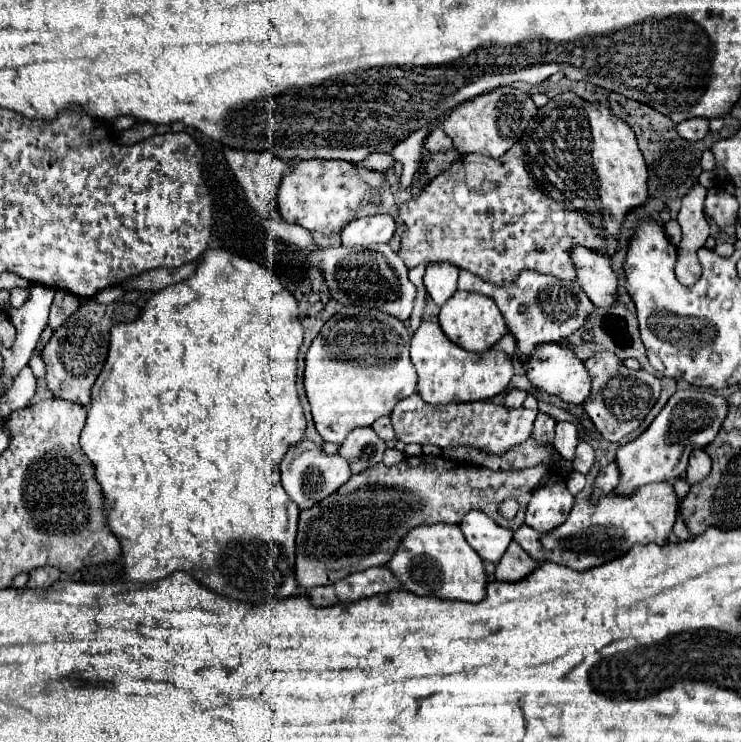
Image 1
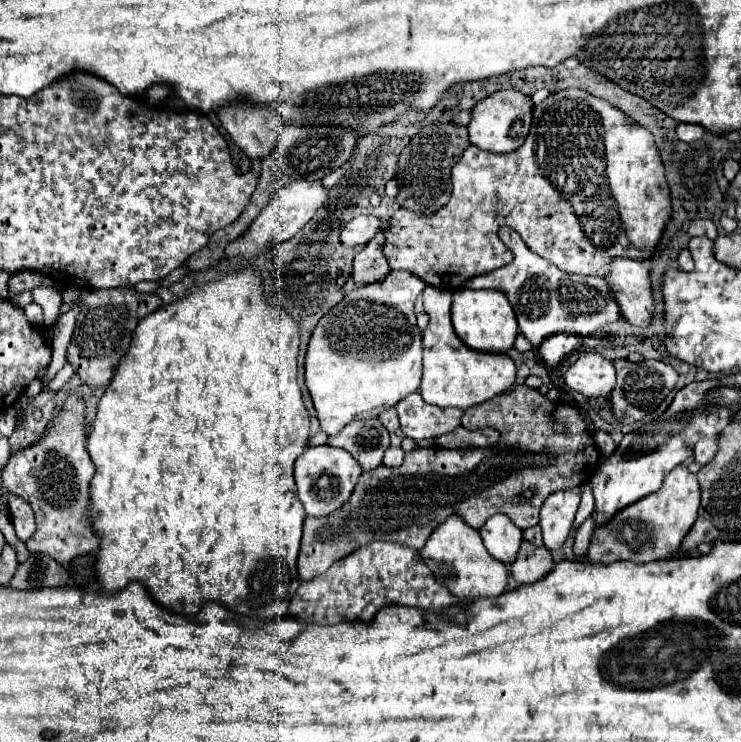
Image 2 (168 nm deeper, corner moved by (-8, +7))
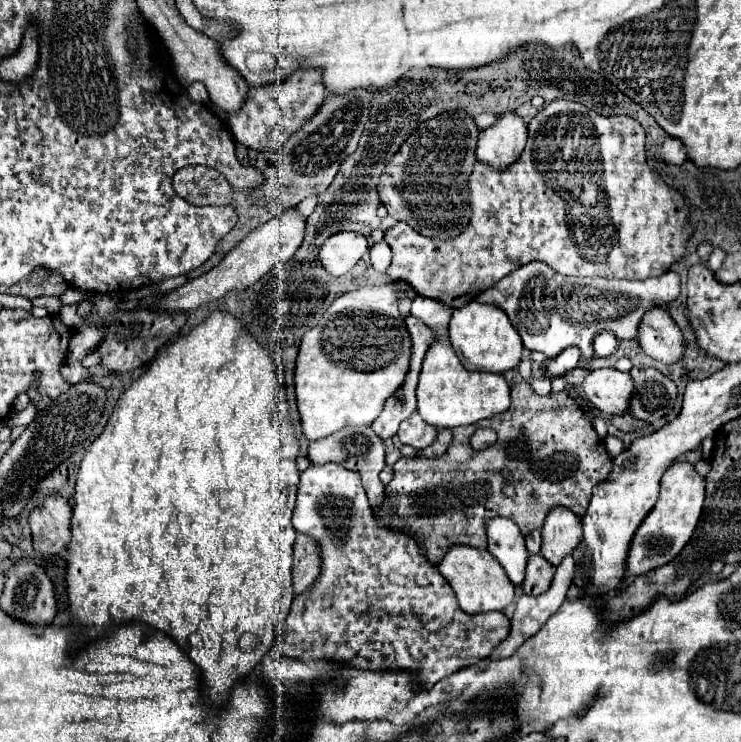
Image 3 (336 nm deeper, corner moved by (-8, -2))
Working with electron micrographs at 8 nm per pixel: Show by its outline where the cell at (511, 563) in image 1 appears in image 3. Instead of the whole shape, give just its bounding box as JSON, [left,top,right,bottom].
[522,554,554,596]

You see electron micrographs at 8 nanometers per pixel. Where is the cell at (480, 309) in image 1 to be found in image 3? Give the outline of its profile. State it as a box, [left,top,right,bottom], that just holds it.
[450,300,522,374]

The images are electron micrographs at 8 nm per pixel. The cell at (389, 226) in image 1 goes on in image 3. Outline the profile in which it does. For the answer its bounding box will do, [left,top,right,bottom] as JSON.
[320,232,368,276]

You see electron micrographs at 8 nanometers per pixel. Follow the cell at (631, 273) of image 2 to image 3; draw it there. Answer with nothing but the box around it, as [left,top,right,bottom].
[638,306,682,364]

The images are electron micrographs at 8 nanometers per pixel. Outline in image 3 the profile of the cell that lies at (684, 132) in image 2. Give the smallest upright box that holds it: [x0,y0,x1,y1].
[662,136,688,164]

